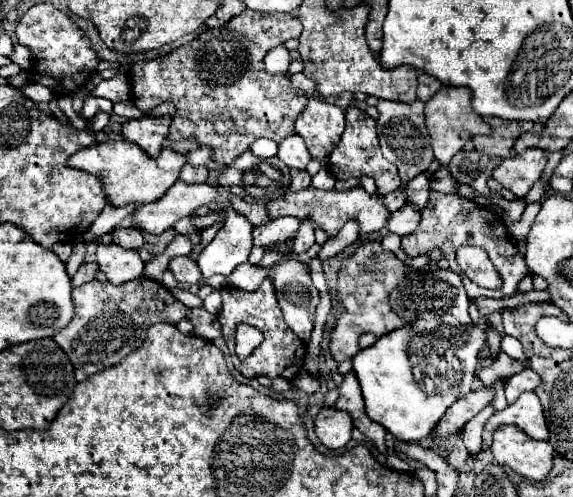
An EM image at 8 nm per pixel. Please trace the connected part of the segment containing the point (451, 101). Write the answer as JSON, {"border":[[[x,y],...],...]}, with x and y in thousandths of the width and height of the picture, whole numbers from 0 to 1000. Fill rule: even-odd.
{"border":[[[771,175],[747,207],[743,207],[743,256],[754,276],[757,316],[782,332],[785,320],[810,300],[813,284],[827,272],[852,272],[855,252],[824,219],[824,183],[817,175]]]}

